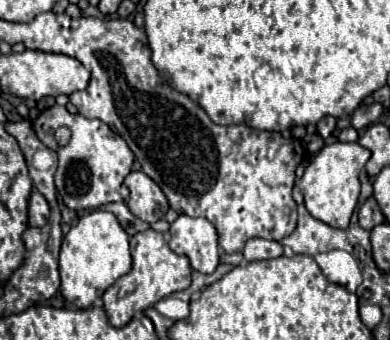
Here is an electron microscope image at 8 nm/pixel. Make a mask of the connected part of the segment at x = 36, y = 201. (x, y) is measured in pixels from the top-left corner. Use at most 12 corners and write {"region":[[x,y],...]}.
{"region":[[39,191],[29,199],[29,225],[43,227],[49,203]]}

